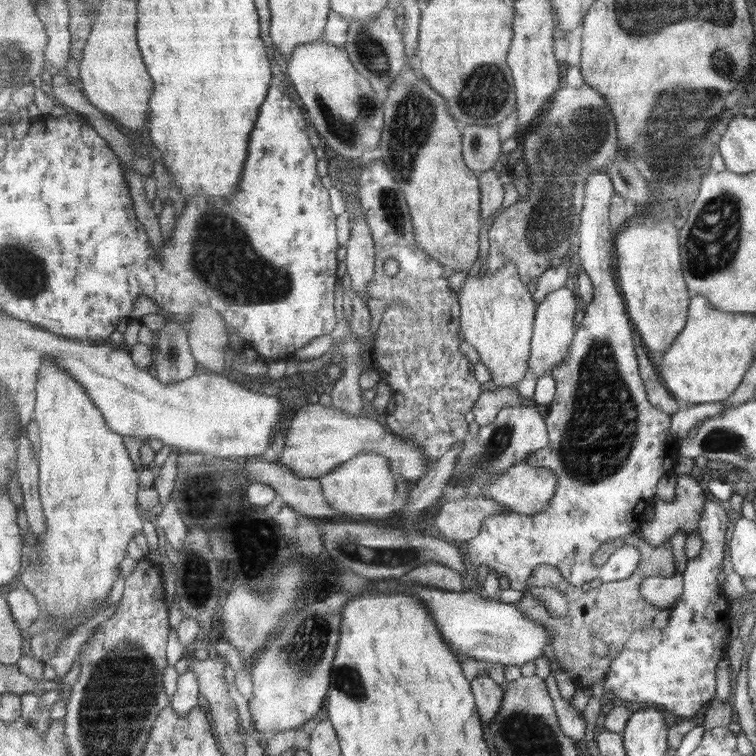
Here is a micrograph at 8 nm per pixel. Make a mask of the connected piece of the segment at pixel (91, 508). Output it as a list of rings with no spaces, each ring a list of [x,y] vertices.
[[[45,357],[40,366],[36,391],[34,420],[39,425],[41,437],[40,497],[48,518],[48,529],[37,538],[42,564],[35,571],[27,568],[21,575],[21,585],[36,594],[43,614],[50,618],[50,628],[32,636],[28,643],[31,655],[47,662],[56,655],[62,640],[72,635],[79,624],[103,610],[114,582],[119,578],[121,568],[118,566],[129,554],[129,543],[144,531],[137,501],[140,476],[125,448],[123,435],[108,425],[88,390],[51,357]]]

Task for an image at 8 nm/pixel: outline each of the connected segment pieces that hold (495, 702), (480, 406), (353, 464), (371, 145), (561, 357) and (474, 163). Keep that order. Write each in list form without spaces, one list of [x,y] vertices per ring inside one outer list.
[[[488,672],[479,673],[477,679],[471,682],[473,694],[476,698],[476,706],[485,729],[490,728],[490,724],[501,711],[505,692],[502,685],[497,684],[493,678],[489,678]]]
[[[491,387],[481,393],[472,412],[482,427],[492,423],[506,406],[520,406],[522,402],[524,396],[517,388]]]
[[[365,451],[358,454],[350,461],[344,462],[336,469],[321,476],[322,489],[325,498],[330,505],[343,514],[359,514],[365,518],[365,522],[373,523],[379,518],[387,518],[395,512],[395,478],[396,474],[391,470],[391,464],[385,455]]]
[[[324,37],[307,44],[300,44],[287,62],[286,74],[294,95],[301,100],[306,108],[306,113],[315,126],[326,146],[331,147],[336,153],[345,158],[359,163],[360,158],[369,150],[379,149],[381,134],[385,128],[385,114],[383,114],[383,100],[371,88],[372,82],[362,75],[351,62],[348,50],[331,44]]]
[[[565,287],[551,292],[543,302],[538,303],[529,373],[539,378],[545,375],[549,369],[554,369],[554,366],[564,362],[577,334],[575,319],[580,305],[581,301],[575,295],[575,292]]]
[[[464,124],[462,129],[463,156],[471,170],[481,173],[502,165],[503,144],[497,125]]]

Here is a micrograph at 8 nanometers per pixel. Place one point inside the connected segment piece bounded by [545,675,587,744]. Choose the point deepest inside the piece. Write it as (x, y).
(573, 725)

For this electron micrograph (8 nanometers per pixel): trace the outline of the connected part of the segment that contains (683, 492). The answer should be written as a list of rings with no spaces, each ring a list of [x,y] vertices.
[[[676,476],[674,493],[675,498],[671,502],[665,502],[661,499],[654,499],[653,520],[646,522],[641,526],[641,536],[649,545],[659,546],[668,540],[677,532],[682,530],[687,537],[690,532],[696,531],[696,526],[702,511],[703,503],[706,501],[704,495],[706,492],[702,490],[697,482],[697,479],[688,476]]]

